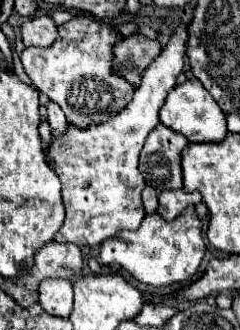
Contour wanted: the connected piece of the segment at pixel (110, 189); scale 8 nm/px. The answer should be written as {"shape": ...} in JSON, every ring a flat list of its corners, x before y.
{"shape":[[180,26,168,46,162,50,160,58,154,60,144,76,134,98,106,122,90,124,80,130,72,122,62,136,52,138,48,146,50,168,58,174,62,182,62,200,66,208,66,218,62,228,54,234,56,242,72,242,80,248,100,246,106,238,116,236,122,230,136,230,144,220,144,208,140,192,146,182,138,170,138,156,146,142,146,136,160,124,158,112,164,98,176,84,176,76,184,68,186,58,186,36,188,30]]}

